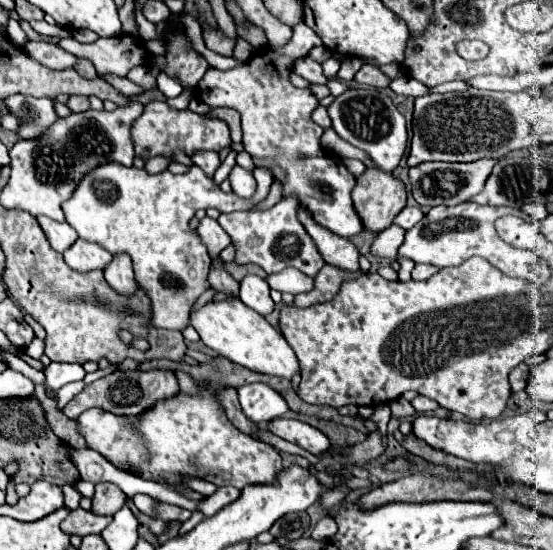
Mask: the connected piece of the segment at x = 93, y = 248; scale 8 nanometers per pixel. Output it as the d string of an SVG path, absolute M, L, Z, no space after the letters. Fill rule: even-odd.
M76 240L76 244L64 252L64 260L76 272L92 272L92 270L104 270L106 264L110 264L112 254L98 244Z

